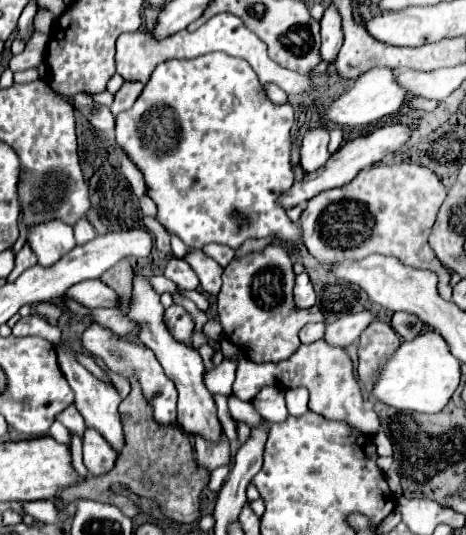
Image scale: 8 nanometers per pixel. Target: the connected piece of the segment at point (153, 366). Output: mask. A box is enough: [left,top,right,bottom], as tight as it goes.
[82,324,176,424]

